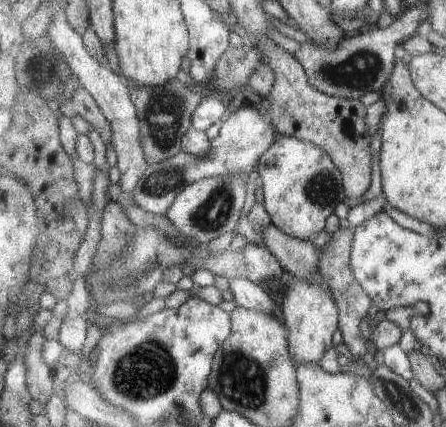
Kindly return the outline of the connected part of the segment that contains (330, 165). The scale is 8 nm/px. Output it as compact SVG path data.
M295 136L276 140L261 156L258 168L264 192L263 205L271 222L295 238L307 240L320 233L337 204L347 196L344 176L333 158L323 148Z

